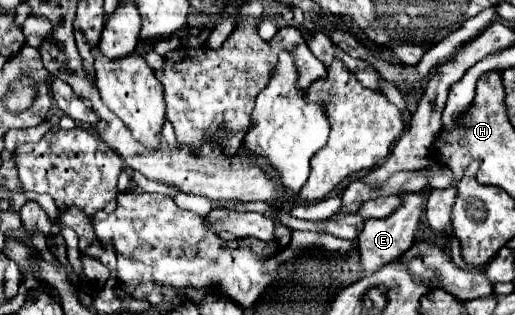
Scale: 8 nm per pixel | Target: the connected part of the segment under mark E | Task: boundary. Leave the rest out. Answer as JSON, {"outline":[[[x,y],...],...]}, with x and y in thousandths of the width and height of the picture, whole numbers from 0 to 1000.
{"outline":[[[783,610],[775,622],[783,629],[783,654],[771,673],[763,673],[763,686],[755,692],[744,692],[744,698],[717,692],[709,705],[705,737],[693,756],[697,800],[701,800],[701,876],[732,863],[744,838],[767,832],[779,806],[786,806],[802,781],[802,749],[814,711],[814,686],[817,686],[825,629],[814,610]]]}

